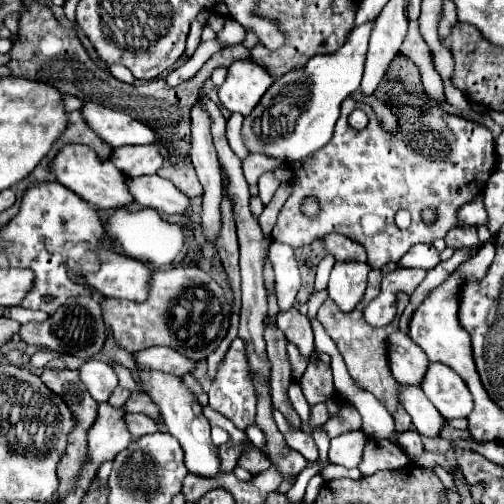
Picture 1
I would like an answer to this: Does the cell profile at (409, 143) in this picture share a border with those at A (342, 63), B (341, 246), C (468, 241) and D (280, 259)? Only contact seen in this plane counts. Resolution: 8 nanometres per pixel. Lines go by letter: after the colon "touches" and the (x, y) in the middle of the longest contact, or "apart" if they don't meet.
A: touches (330, 138)
B: touches (351, 240)
C: touches (451, 229)
D: touches (284, 243)

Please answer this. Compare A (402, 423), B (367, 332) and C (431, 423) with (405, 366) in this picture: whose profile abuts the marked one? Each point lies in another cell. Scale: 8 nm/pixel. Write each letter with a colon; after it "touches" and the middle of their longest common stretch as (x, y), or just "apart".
A: apart
B: touches (388, 358)
C: touches (409, 385)

